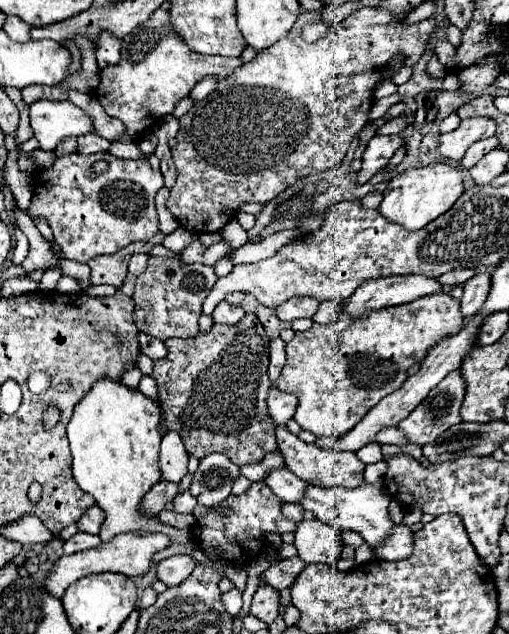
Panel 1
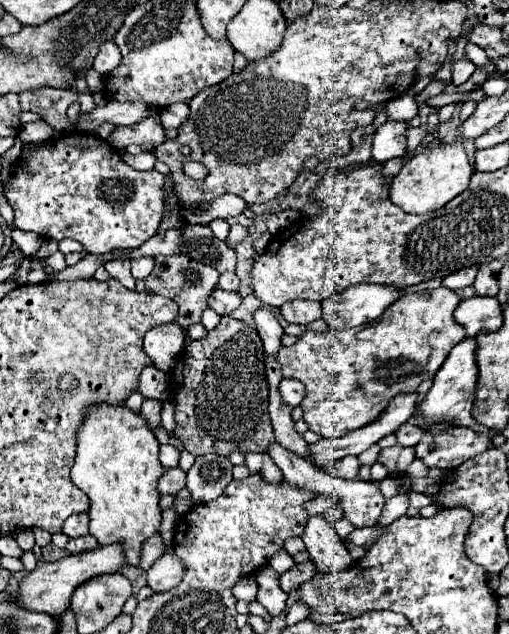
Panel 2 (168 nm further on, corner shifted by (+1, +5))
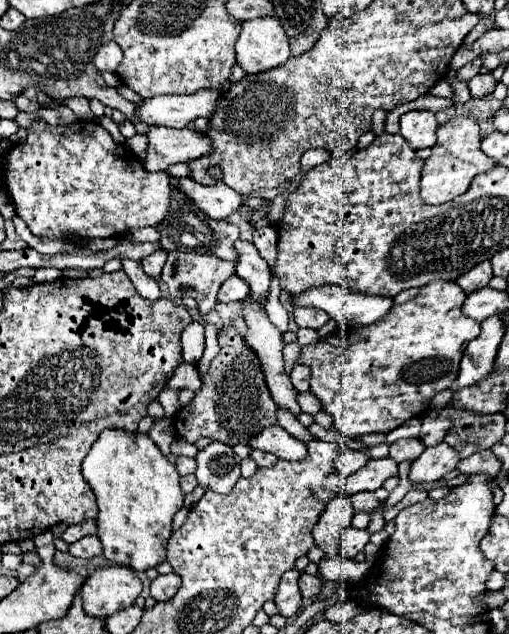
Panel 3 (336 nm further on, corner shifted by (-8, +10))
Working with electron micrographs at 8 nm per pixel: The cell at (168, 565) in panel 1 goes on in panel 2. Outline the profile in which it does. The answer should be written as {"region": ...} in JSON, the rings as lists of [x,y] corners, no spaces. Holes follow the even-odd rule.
{"region":[[[170,549],[148,569],[146,575],[148,575],[148,587],[154,593],[164,593],[174,589],[182,581],[184,567],[180,565],[180,561],[176,561],[176,557],[172,557],[172,549]]]}

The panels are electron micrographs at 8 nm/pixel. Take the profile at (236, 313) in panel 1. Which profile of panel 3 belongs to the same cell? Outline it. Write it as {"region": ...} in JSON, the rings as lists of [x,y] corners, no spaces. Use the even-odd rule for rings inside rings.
{"region":[[[237,274],[229,276],[219,288],[219,302],[225,302],[225,304],[245,300],[247,296],[249,296],[249,286]]]}

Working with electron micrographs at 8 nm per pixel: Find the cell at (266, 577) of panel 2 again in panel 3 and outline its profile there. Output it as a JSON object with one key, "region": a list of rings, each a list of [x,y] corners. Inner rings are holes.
{"region":[[[291,568],[289,572],[285,572],[281,576],[281,582],[277,586],[277,596],[275,596],[275,604],[277,604],[277,610],[279,614],[283,614],[285,618],[297,614],[297,610],[301,608],[301,592],[299,592],[299,586],[297,586],[297,580],[299,580],[299,572],[295,568]]]}

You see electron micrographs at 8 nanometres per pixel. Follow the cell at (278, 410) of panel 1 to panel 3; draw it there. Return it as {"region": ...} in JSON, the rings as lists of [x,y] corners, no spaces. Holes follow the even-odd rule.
{"region":[[[301,364],[293,366],[291,382],[293,382],[297,392],[307,392],[309,390],[309,376],[311,376],[311,370],[307,366],[301,366]]]}

